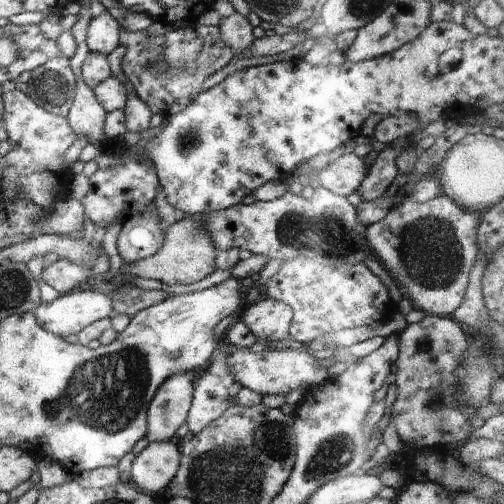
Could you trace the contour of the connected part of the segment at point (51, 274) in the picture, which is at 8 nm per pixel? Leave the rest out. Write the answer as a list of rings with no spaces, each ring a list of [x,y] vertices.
[[[59,258],[42,270],[42,278],[60,295],[72,292],[72,289],[82,282],[88,282],[93,275],[91,270],[86,270],[68,258]]]

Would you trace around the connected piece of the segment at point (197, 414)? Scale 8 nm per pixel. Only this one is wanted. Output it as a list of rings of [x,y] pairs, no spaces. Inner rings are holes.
[[[204,373],[197,375],[195,392],[189,406],[186,423],[190,432],[198,434],[210,422],[214,422],[232,405],[228,393],[228,381]]]

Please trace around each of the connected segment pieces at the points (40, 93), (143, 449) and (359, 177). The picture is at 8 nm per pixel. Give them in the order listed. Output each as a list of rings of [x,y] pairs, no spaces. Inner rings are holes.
[[[50,58],[32,71],[26,94],[51,114],[67,117],[75,98],[76,76],[69,59]]]
[[[151,442],[138,447],[132,457],[131,484],[153,496],[166,488],[176,476],[180,452],[172,442]]]
[[[342,154],[326,167],[319,170],[320,185],[328,192],[348,197],[356,193],[367,176],[368,160],[356,154]]]

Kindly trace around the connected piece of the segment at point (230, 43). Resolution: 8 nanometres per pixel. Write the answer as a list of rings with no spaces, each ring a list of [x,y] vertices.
[[[238,12],[226,18],[222,17],[218,28],[220,38],[237,57],[245,55],[255,40],[253,27],[249,24],[248,18],[238,14]]]

